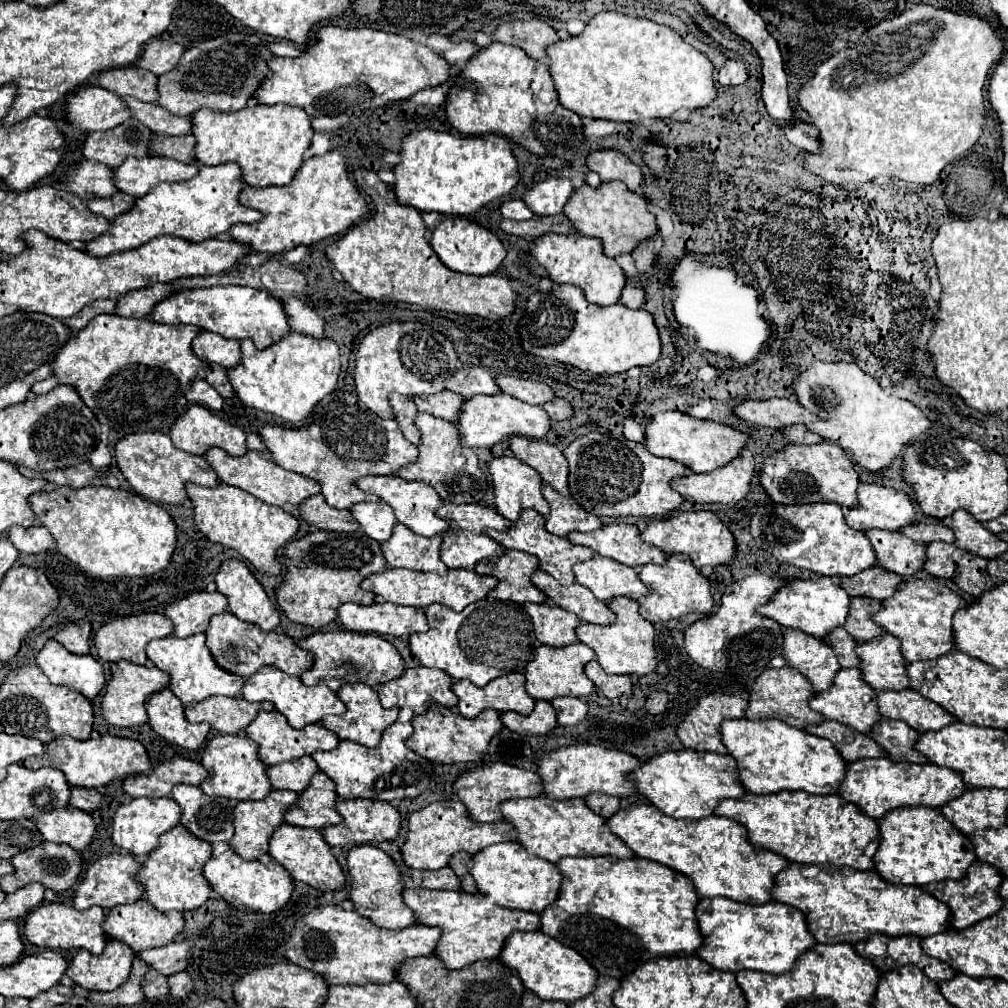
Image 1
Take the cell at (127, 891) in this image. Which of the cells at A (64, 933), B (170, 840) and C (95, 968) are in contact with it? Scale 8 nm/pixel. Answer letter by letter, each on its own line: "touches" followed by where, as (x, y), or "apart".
A: touches (88, 908)
B: touches (140, 881)
C: apart

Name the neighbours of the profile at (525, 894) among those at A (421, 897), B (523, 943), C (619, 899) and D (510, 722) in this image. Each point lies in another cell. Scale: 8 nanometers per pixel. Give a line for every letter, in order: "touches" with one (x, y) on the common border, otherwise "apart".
A: touches (506, 906)
B: apart
C: touches (559, 887)
D: apart

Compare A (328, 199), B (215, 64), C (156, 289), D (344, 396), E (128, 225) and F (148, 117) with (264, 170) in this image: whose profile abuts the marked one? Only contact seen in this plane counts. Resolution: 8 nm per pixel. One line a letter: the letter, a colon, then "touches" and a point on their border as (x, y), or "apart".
A: touches (275, 184)
B: touches (221, 110)
C: apart
D: apart
E: touches (227, 162)
F: touches (192, 124)

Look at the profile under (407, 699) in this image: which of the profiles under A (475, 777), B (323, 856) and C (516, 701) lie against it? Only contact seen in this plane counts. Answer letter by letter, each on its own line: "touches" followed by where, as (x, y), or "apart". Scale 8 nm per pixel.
A: apart
B: apart
C: touches (454, 694)

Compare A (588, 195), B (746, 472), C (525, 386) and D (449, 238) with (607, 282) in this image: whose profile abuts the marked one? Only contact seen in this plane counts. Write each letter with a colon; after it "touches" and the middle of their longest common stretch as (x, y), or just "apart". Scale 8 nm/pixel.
A: touches (596, 238)
B: apart
C: apart
D: apart

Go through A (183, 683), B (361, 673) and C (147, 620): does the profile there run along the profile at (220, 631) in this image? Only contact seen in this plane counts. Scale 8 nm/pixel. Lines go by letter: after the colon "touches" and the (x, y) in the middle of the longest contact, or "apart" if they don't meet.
A: touches (216, 660)
B: touches (309, 653)
C: apart

